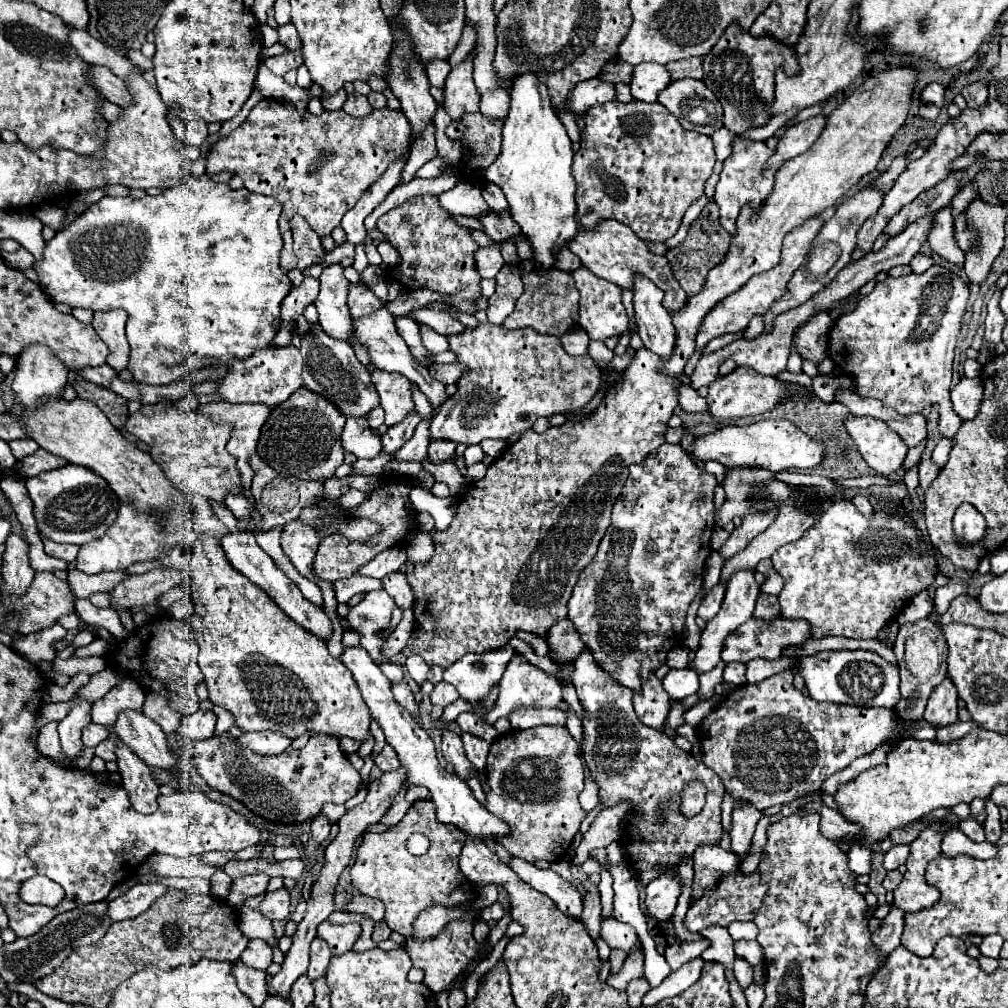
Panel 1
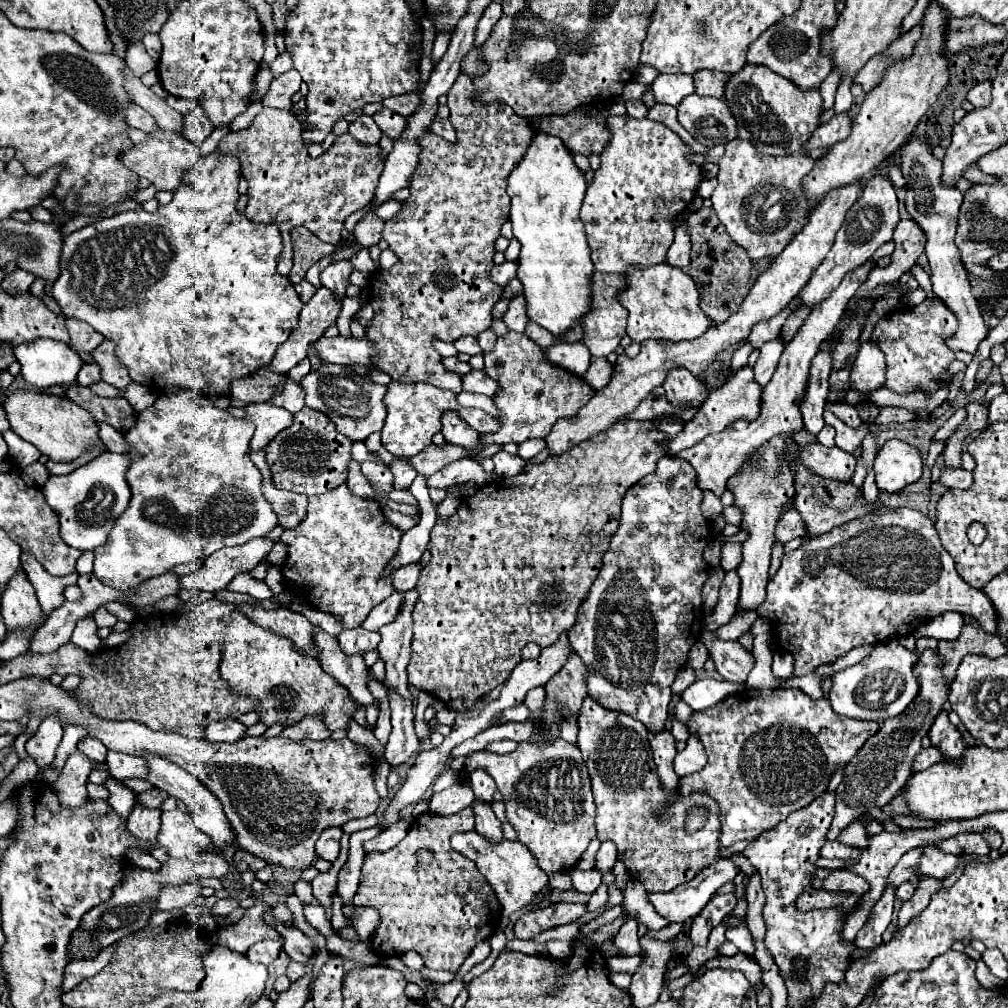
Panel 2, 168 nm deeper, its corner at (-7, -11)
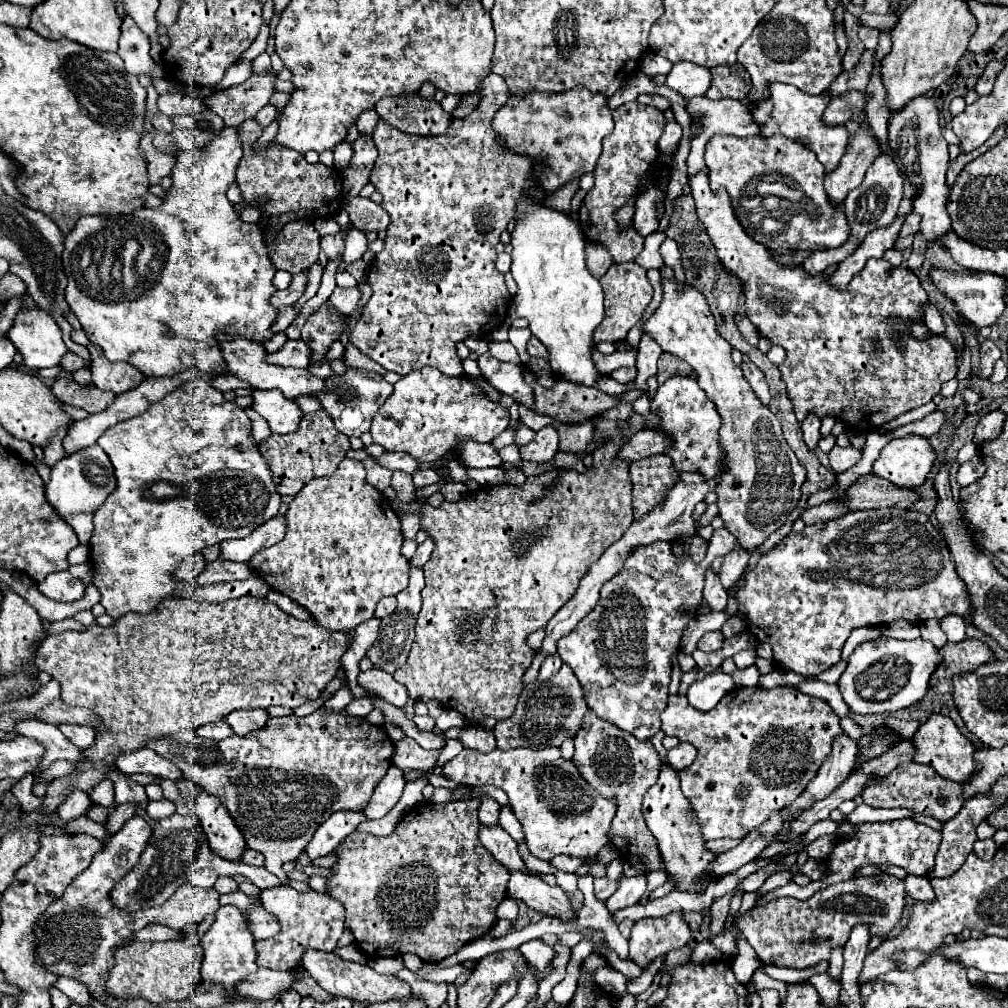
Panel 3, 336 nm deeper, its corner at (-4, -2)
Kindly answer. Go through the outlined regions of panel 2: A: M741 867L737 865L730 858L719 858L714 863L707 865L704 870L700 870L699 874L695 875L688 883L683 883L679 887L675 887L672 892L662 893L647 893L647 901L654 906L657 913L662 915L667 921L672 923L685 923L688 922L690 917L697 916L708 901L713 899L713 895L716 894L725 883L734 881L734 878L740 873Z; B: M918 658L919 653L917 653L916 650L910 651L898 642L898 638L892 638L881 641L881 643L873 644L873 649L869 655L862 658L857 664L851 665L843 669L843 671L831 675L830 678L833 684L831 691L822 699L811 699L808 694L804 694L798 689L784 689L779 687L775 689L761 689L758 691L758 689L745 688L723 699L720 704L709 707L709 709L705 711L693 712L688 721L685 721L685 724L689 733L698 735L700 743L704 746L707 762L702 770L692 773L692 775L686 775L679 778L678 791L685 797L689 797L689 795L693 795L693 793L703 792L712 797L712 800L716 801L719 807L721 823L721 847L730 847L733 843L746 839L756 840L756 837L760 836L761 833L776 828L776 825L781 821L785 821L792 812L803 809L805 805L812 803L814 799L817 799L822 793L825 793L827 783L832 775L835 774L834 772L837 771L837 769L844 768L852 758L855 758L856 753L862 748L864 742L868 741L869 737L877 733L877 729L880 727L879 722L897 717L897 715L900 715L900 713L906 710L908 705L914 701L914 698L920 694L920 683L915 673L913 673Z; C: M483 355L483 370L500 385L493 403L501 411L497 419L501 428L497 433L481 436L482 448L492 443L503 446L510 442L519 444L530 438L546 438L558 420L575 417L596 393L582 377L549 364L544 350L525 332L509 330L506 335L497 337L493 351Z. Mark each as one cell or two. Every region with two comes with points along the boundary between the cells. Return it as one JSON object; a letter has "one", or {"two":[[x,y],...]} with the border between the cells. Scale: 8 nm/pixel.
{"A":"one","B":{"two":[[827,695],[831,707],[840,715],[861,720],[876,720],[878,722]]},"C":"one"}

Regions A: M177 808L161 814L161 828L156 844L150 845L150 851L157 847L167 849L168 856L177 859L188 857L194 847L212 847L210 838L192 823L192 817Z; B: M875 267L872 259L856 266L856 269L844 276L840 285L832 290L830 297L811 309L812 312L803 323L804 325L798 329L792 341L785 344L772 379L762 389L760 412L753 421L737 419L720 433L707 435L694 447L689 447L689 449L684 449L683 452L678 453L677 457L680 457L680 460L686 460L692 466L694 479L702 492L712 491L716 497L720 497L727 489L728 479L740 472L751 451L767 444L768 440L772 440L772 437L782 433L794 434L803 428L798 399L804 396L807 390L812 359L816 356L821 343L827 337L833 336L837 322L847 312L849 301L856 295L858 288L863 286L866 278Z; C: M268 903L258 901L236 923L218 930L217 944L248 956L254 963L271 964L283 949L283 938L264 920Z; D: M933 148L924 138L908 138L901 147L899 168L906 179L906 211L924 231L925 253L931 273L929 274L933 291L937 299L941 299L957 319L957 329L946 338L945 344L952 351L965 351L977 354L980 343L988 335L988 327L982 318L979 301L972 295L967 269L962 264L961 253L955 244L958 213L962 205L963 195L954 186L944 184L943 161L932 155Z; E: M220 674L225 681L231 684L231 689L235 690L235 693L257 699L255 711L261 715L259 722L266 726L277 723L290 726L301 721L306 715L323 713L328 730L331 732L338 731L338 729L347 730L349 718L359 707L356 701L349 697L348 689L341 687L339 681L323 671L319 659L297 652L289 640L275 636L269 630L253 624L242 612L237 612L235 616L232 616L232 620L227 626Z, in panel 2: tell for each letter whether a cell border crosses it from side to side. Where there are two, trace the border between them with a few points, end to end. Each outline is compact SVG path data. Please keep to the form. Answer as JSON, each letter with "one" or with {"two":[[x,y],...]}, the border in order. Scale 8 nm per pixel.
{"A":"one","B":"one","C":{"two":[[282,942],[275,939],[260,940],[255,942],[245,953]]},"D":"one","E":"one"}

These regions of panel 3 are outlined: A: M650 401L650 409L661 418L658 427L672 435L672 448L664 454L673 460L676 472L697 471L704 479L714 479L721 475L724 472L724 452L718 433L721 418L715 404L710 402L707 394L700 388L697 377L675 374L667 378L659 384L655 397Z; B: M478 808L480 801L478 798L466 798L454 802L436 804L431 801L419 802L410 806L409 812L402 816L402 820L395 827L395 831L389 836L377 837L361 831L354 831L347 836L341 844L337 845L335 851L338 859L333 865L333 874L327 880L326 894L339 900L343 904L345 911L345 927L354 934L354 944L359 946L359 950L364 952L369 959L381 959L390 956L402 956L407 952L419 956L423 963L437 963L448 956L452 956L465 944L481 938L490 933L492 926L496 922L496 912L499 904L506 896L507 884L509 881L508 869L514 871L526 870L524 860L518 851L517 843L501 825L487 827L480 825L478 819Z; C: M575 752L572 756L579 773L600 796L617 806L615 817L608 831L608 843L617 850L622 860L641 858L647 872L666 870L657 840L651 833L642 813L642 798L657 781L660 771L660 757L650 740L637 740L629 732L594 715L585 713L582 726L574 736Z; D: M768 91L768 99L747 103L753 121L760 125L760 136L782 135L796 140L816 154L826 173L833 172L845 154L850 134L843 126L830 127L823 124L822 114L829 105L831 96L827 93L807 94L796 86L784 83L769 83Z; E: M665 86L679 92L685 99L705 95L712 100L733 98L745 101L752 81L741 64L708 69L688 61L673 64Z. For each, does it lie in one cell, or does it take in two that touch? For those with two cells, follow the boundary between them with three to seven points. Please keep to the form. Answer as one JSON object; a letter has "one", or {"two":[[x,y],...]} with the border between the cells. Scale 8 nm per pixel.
{"A":"one","B":{"two":[[480,825],[477,829],[478,840],[507,869]]},"C":"one","D":"one","E":{"two":[[710,69],[711,83],[704,91],[705,94]]}}

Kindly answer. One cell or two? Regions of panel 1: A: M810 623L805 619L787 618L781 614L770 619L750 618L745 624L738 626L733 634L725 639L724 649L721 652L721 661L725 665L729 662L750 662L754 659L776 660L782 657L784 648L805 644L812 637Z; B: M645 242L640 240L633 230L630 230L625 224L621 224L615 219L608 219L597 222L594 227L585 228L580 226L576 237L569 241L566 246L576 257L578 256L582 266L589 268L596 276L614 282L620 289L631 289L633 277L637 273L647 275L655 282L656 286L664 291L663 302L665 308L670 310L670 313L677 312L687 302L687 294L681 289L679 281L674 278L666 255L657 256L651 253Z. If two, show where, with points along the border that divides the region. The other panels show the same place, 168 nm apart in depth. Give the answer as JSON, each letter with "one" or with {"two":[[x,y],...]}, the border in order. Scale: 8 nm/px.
{"A":"one","B":"one"}

